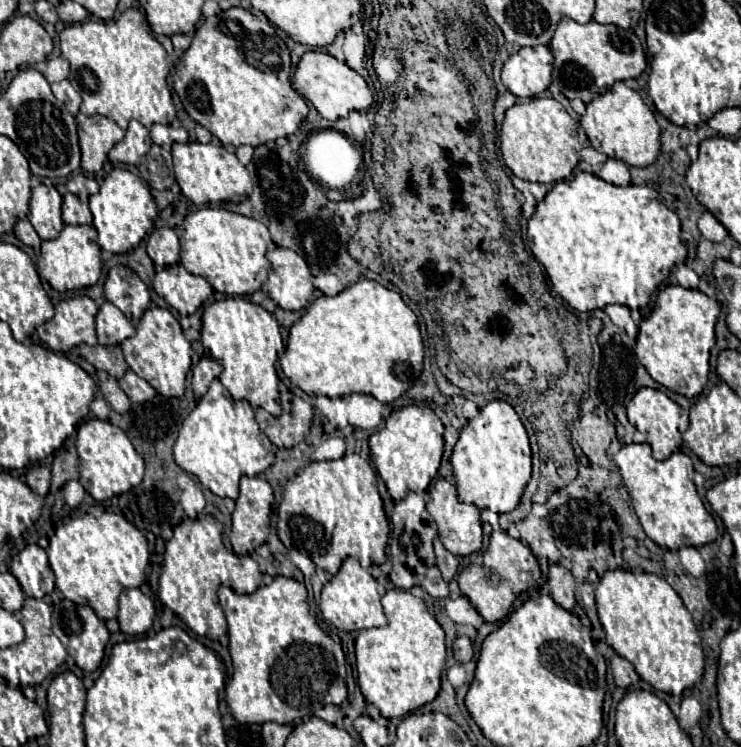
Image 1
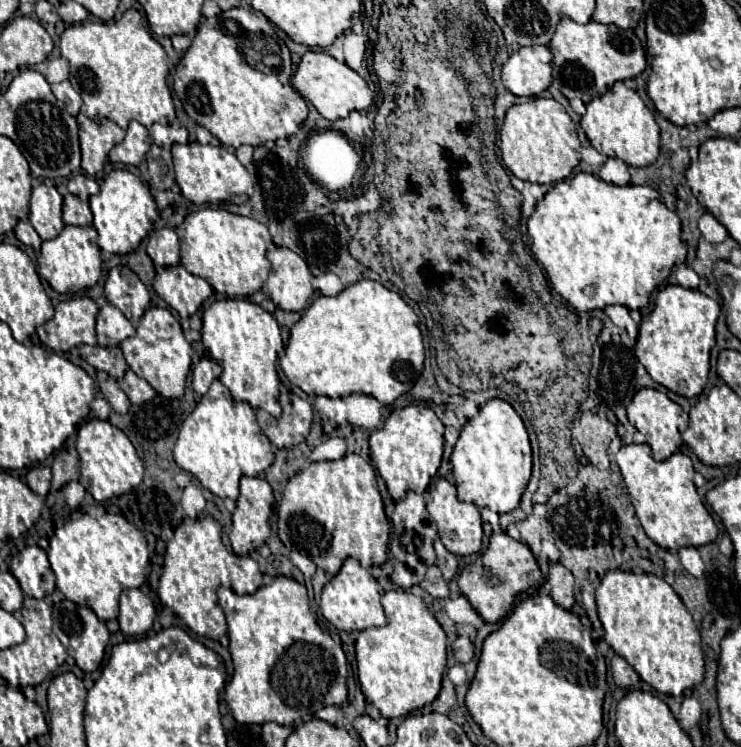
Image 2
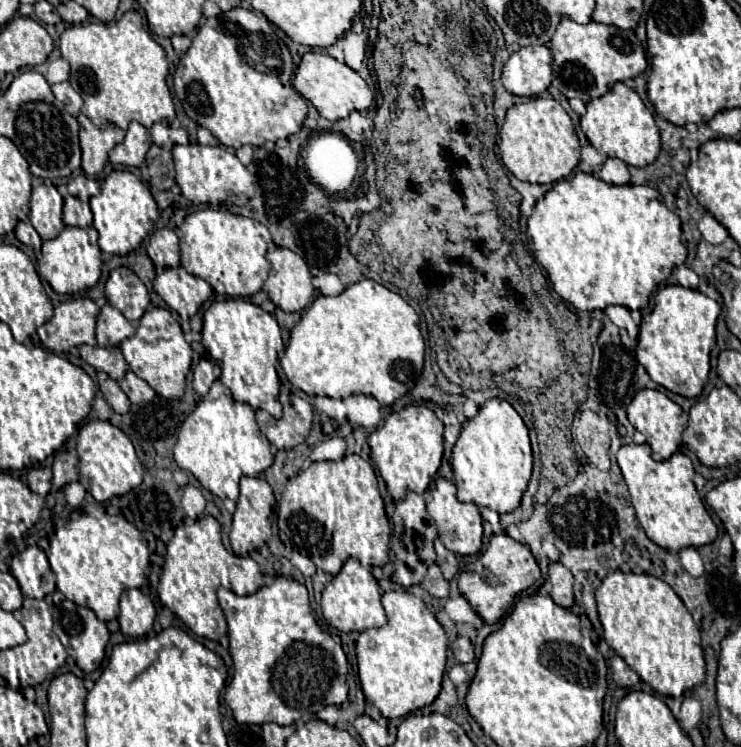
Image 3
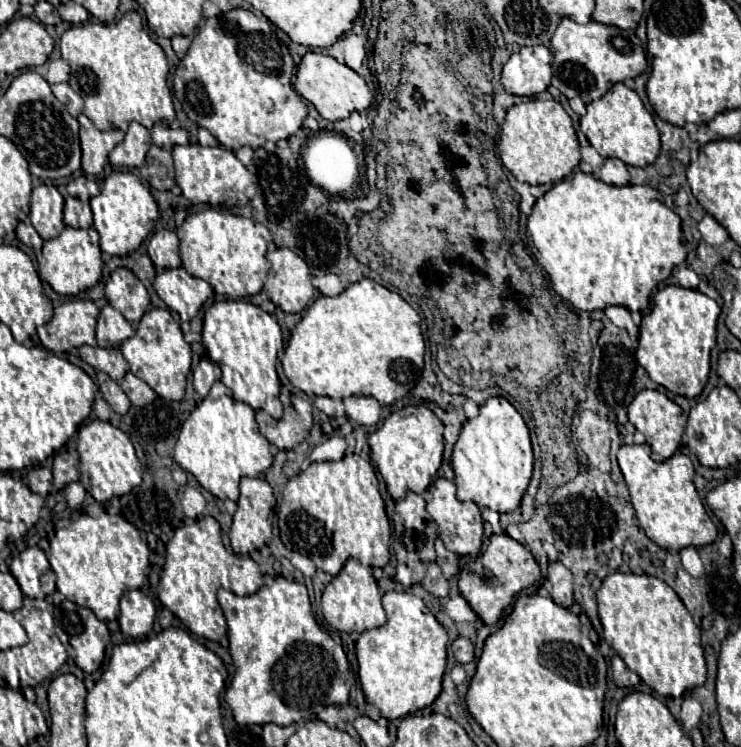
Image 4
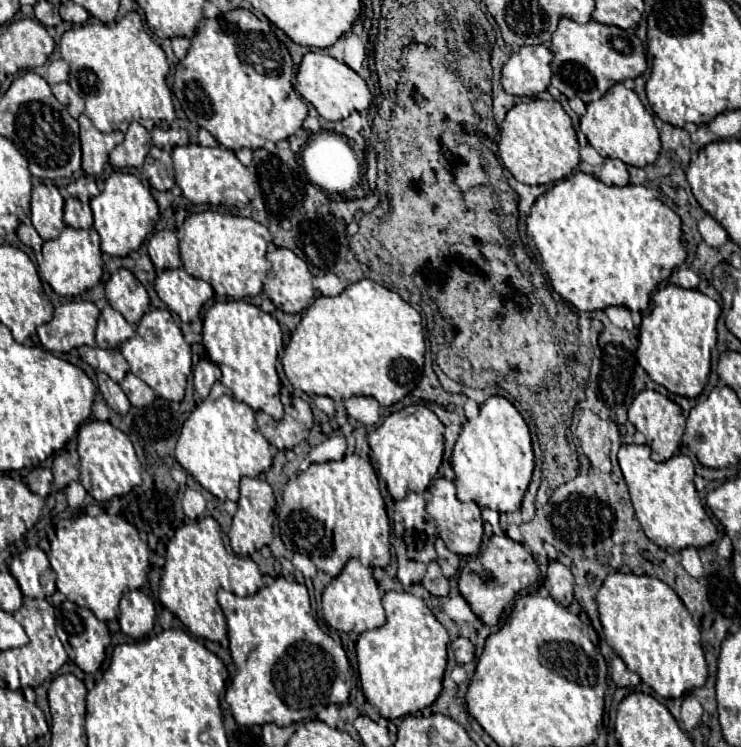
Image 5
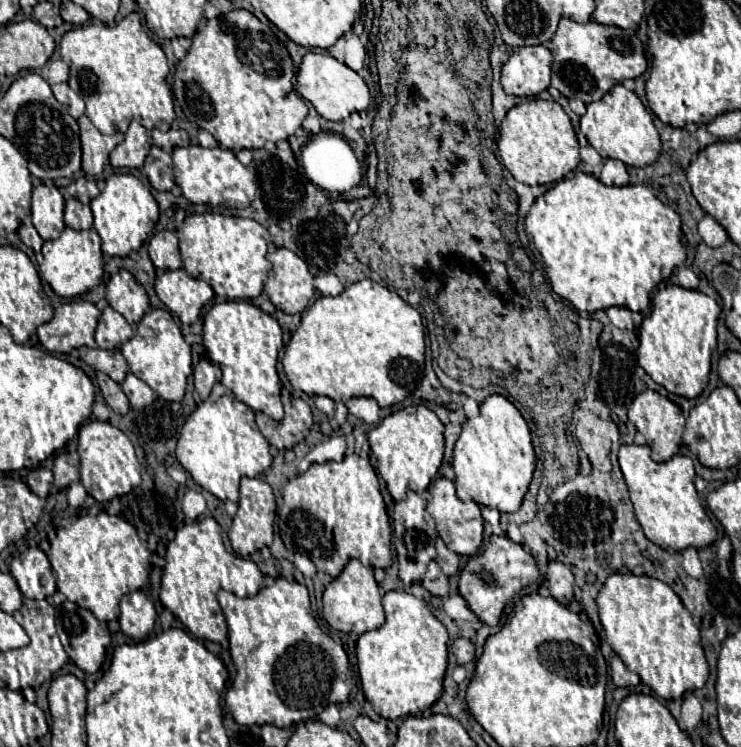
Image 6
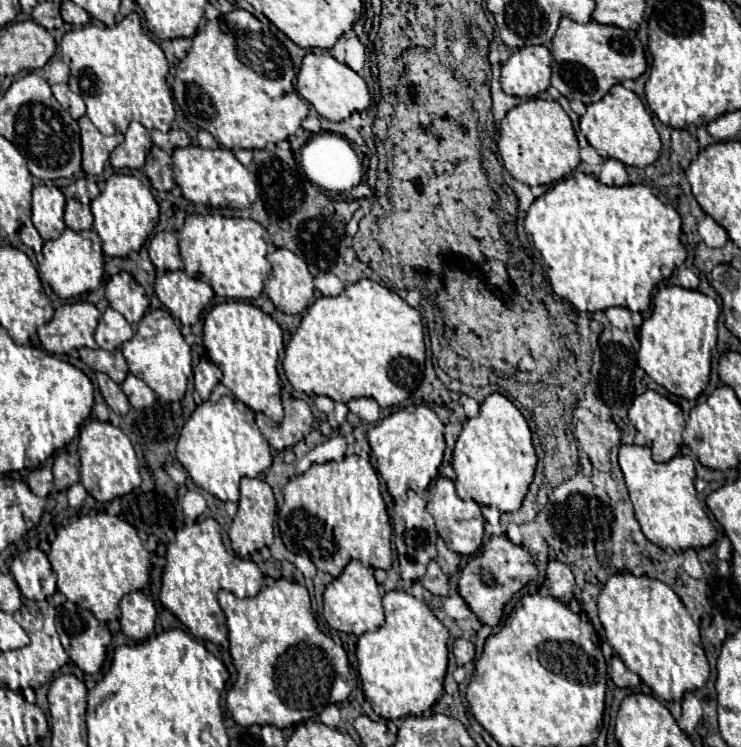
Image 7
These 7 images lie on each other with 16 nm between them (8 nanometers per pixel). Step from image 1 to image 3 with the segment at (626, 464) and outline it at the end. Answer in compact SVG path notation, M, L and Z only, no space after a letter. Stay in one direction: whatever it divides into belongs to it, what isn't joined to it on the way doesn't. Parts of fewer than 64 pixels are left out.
M626 444L618 450L616 462L628 486L636 516L652 542L656 542L660 548L678 552L686 546L698 548L716 540L718 528L696 492L692 482L692 460L686 454L676 452L668 460L656 462L650 456L648 444Z

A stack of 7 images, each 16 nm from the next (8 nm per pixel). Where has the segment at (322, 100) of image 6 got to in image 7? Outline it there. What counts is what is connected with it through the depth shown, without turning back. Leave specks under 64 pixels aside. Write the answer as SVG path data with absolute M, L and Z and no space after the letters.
M306 54L302 60L302 66L298 70L298 78L296 78L296 90L302 98L306 98L316 112L332 122L340 122L346 120L354 110L362 112L368 108L370 104L370 94L368 94L368 86L366 82L354 72L350 70L346 64L340 64L336 58L328 56L328 54Z

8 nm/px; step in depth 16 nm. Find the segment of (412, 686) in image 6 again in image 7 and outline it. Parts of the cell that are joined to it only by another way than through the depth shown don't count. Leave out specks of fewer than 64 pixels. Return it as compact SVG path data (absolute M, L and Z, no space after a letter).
M386 592L382 598L386 612L386 622L376 632L366 632L358 638L358 674L362 680L362 690L366 700L372 704L374 712L386 720L398 720L410 714L422 714L432 704L436 704L444 694L444 674L448 666L448 630L432 614L432 610L418 598L406 592Z

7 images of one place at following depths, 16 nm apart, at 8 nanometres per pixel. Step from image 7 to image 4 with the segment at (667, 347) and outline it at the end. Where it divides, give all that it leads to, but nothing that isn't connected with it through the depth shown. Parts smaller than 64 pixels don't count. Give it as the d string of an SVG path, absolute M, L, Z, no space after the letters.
M664 286L654 296L654 308L642 318L636 358L650 378L666 390L696 398L710 373L710 351L716 346L716 320L720 306L698 290L682 286Z

